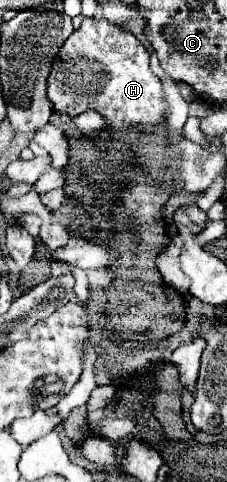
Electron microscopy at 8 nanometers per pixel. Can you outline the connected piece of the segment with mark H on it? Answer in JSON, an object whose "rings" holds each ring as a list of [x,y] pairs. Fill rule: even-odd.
{"rings":[[[86,17],[82,21],[82,27],[76,29],[62,45],[52,65],[52,71],[48,75],[48,99],[54,103],[56,111],[74,117],[88,109],[94,109],[108,121],[108,125],[116,129],[130,129],[130,127],[146,129],[162,123],[168,113],[162,83],[148,69],[148,51],[144,49],[144,45],[120,25],[114,25],[106,19],[94,19],[94,17]]]}

